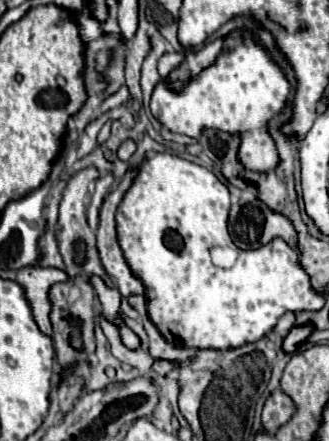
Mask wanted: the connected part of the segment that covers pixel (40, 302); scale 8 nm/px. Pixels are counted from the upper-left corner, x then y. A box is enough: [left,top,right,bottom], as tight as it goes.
[17,267,69,335]

